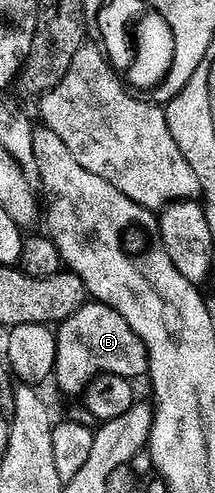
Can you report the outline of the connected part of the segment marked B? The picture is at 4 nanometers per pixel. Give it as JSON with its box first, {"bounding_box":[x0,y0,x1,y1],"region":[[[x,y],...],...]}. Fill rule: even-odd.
{"bounding_box":[56,301,148,381],"region":[[[89,301],[82,310],[59,324],[56,349],[62,349],[62,361],[72,361],[78,353],[86,361],[86,381],[99,375],[117,375],[139,381],[148,375],[148,350],[144,342],[130,329],[127,321],[102,301]]]}

